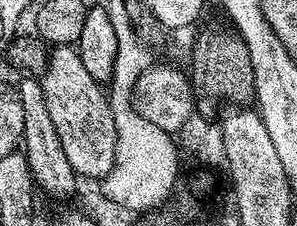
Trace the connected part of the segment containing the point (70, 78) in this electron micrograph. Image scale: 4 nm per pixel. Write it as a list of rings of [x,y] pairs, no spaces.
[[[56,46],[51,51],[47,53],[39,81],[46,100],[46,110],[50,114],[50,122],[54,122],[56,141],[60,143],[62,154],[66,156],[66,162],[70,164],[77,177],[89,176],[90,179],[99,181],[111,170],[116,149],[116,127],[109,97],[105,89],[104,92],[100,89],[103,88],[101,81],[86,74],[86,66],[82,66],[82,58],[75,47]]]

